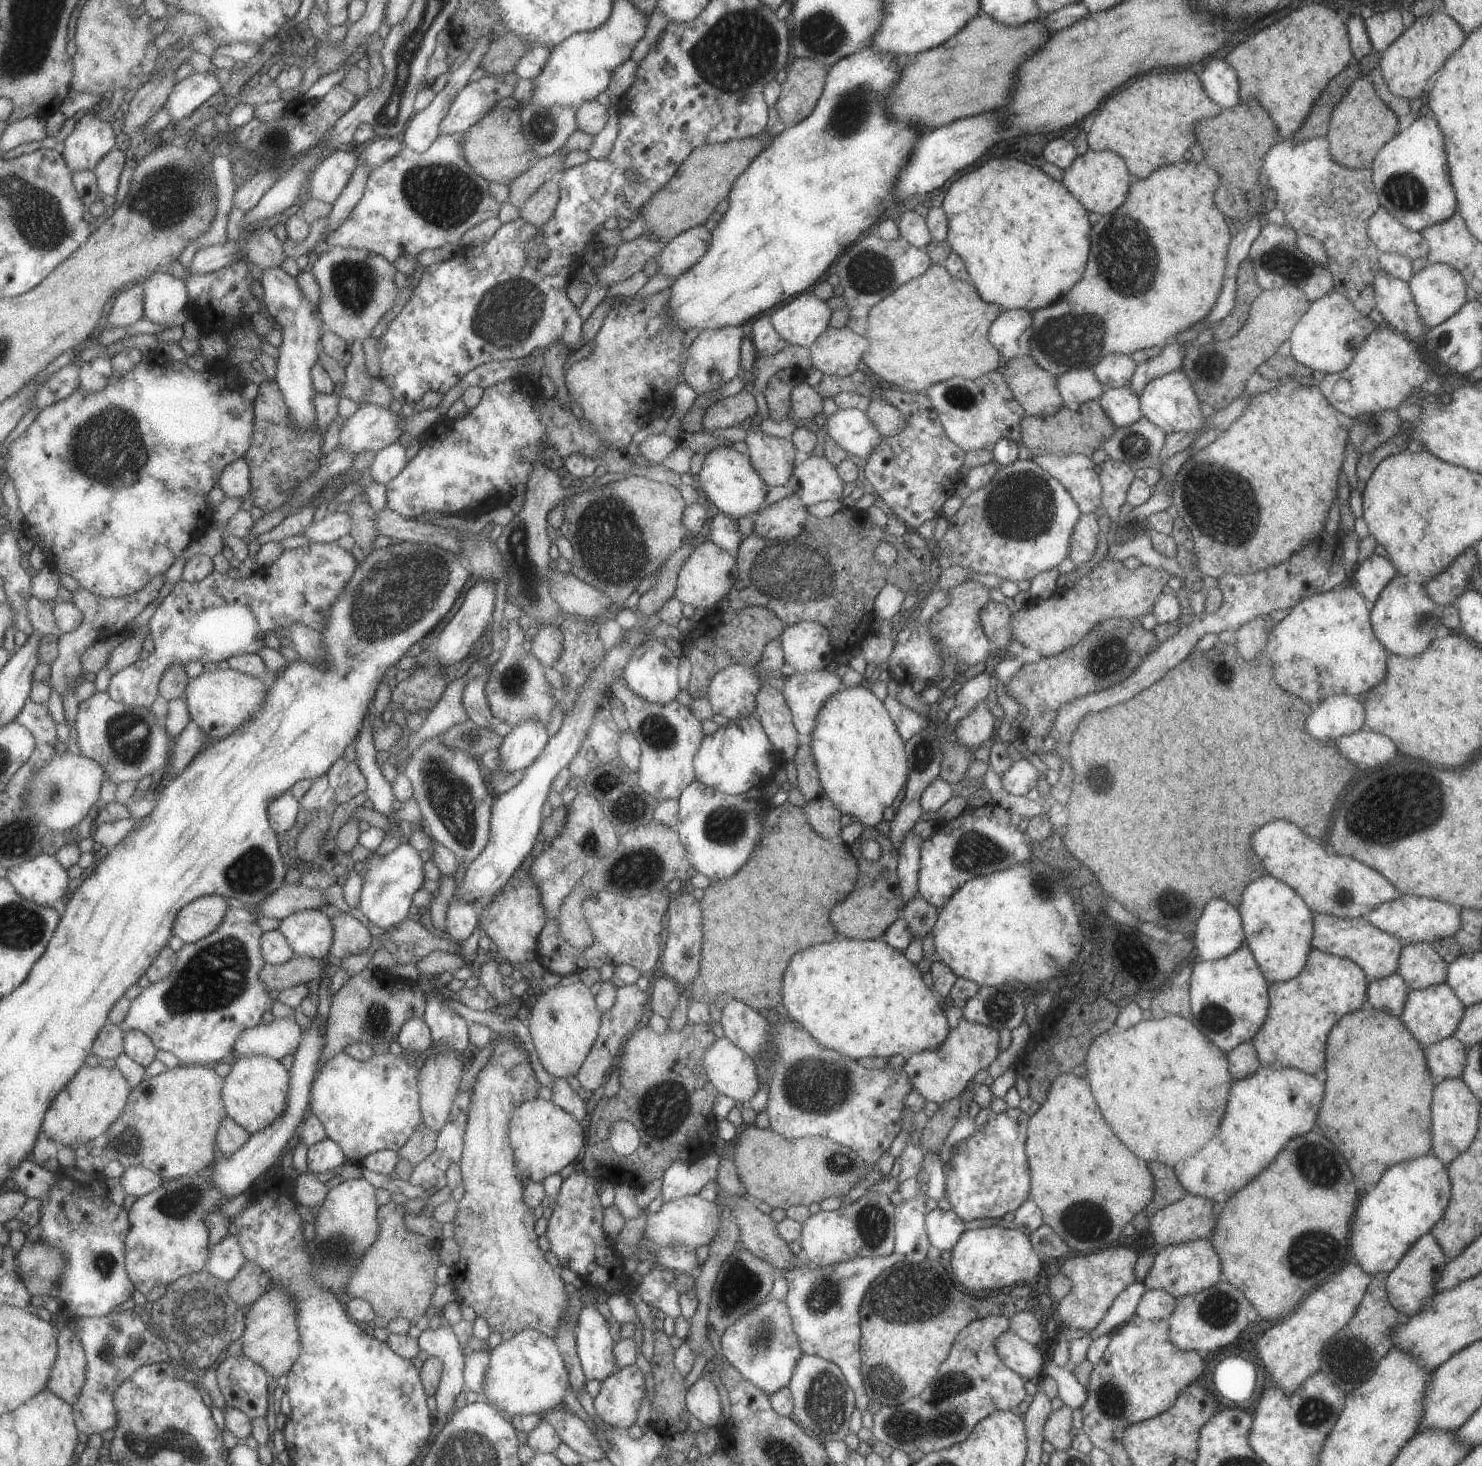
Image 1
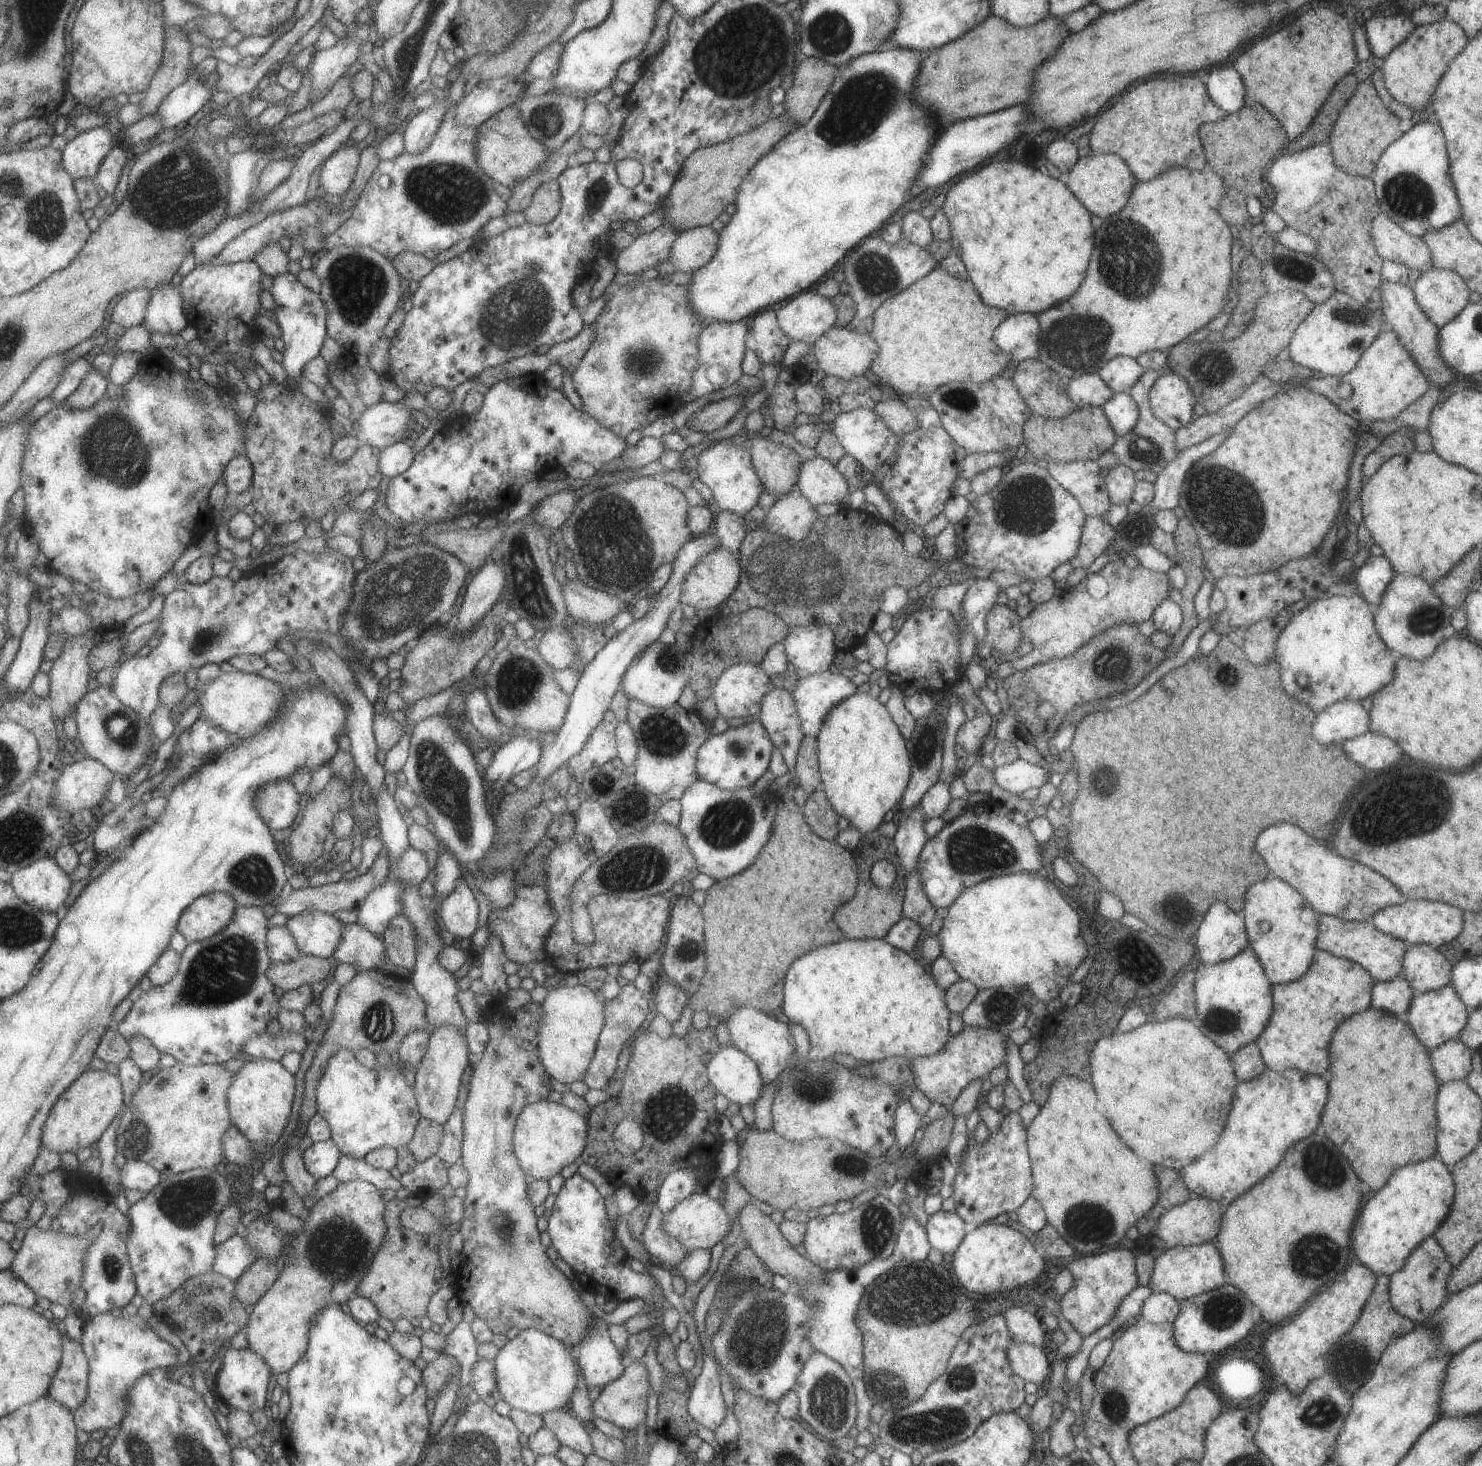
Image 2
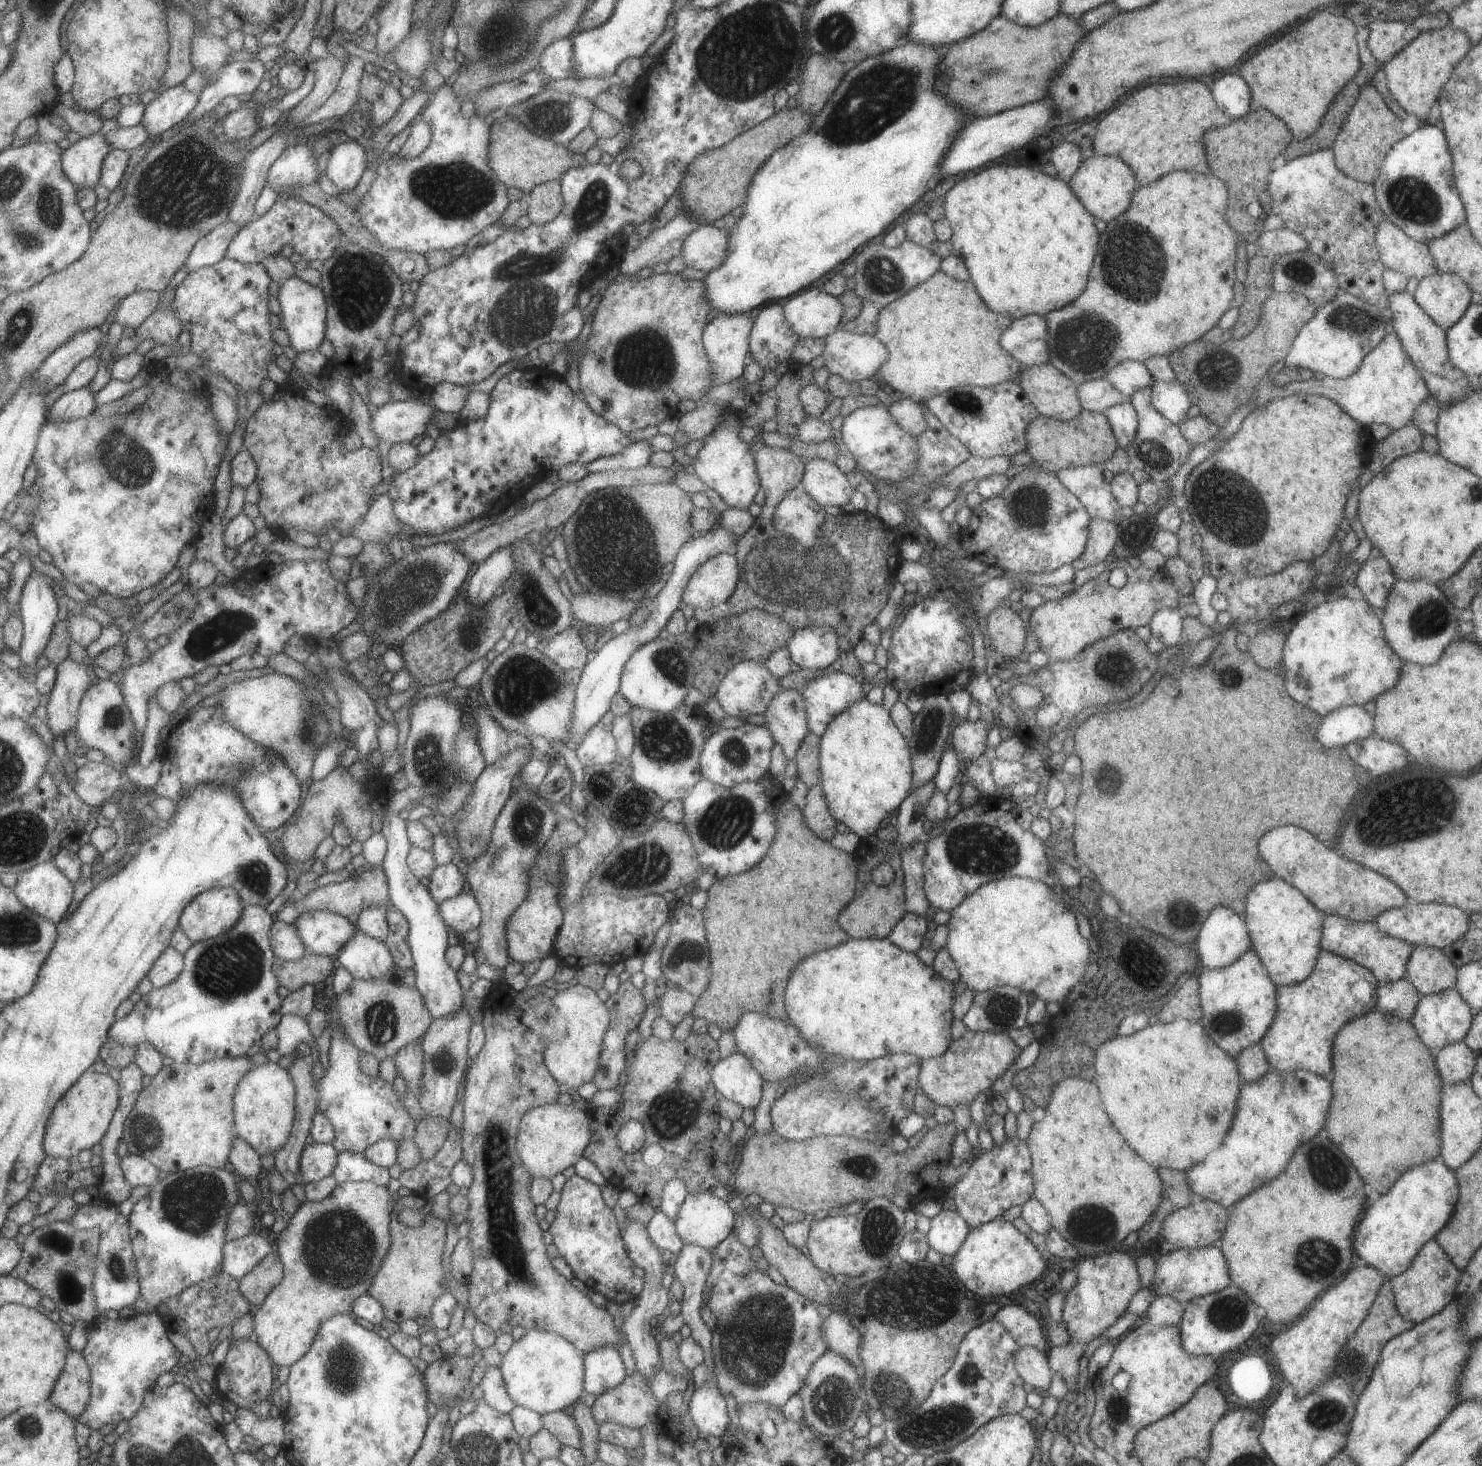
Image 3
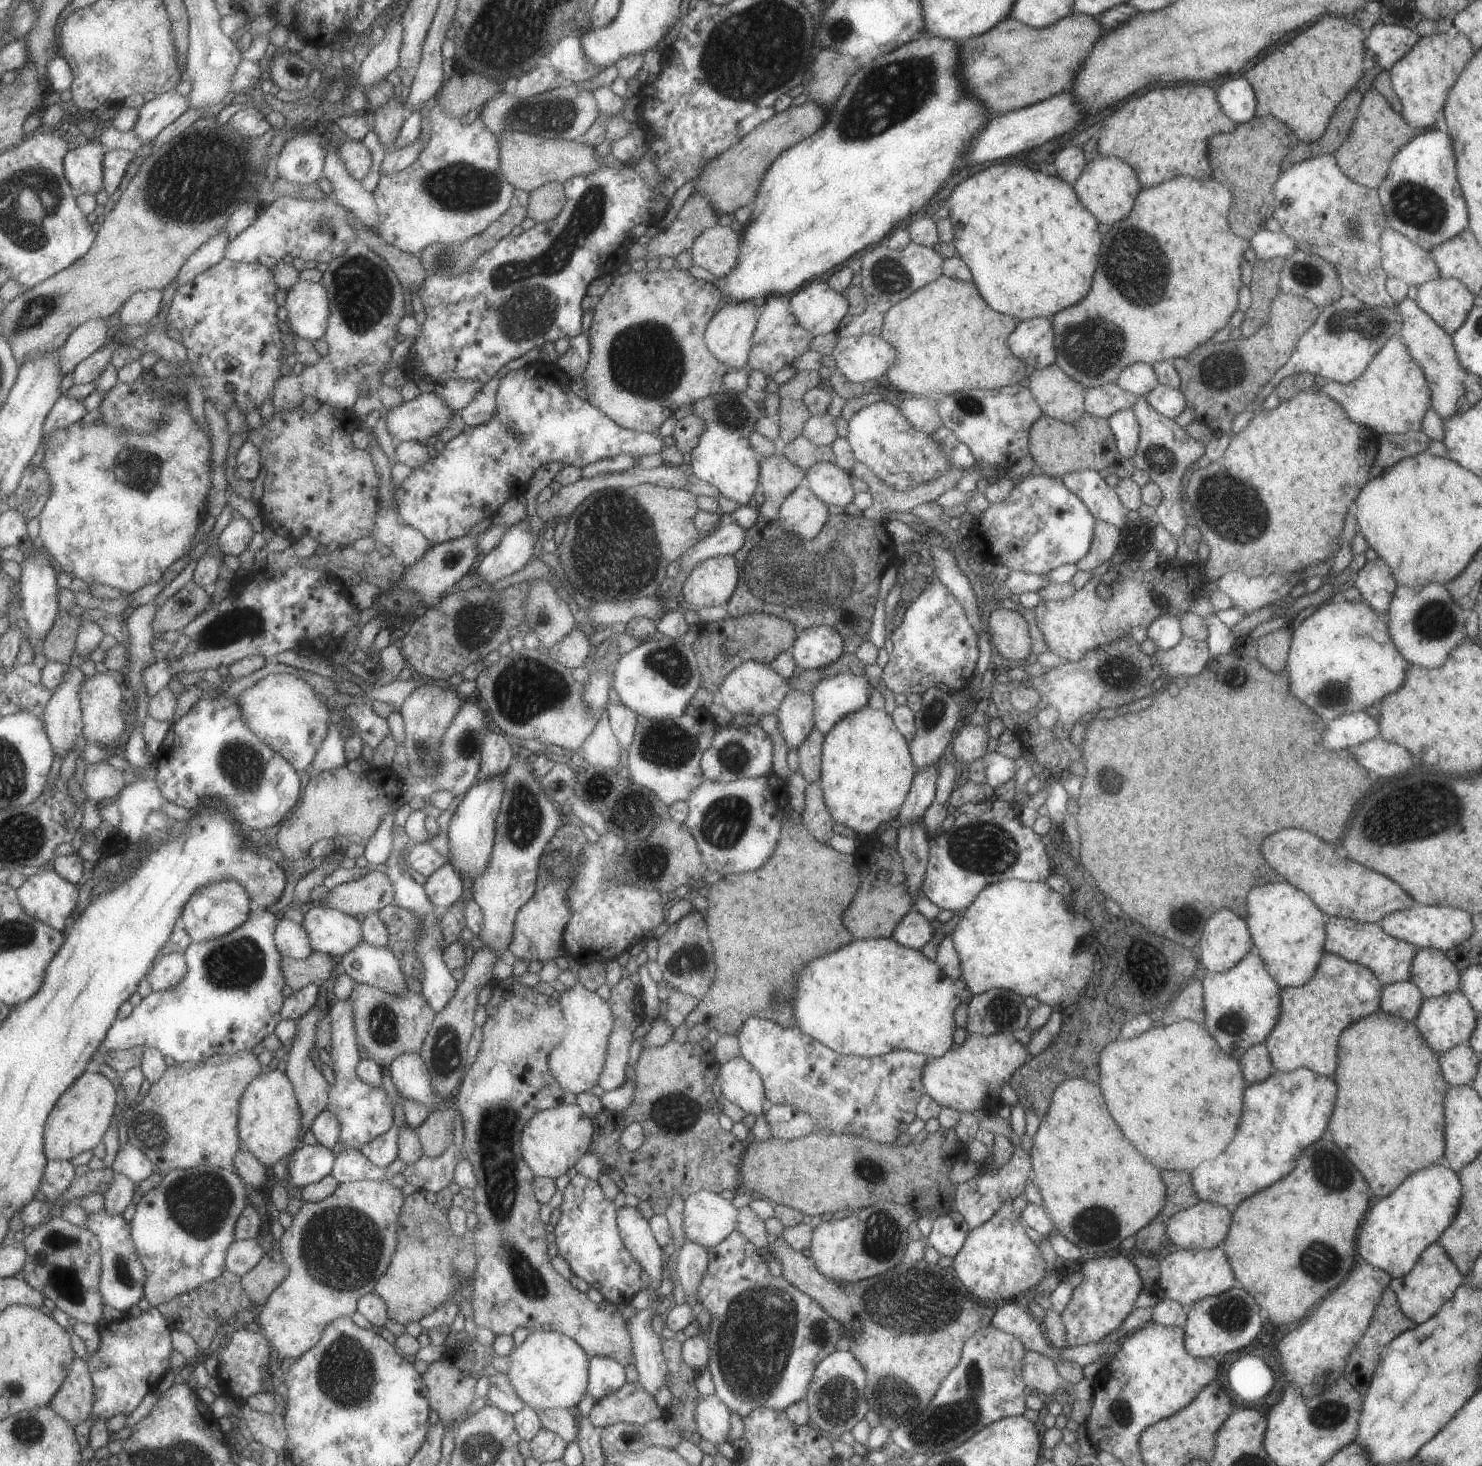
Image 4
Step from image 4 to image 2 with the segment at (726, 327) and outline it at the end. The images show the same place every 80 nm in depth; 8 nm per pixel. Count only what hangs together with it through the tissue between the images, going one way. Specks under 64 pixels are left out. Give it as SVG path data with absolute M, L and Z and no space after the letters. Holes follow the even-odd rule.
M747 319L735 322L713 321L704 324L698 336L698 365L692 374L689 390L691 399L719 390L719 388L727 388L739 379L742 374L741 361L747 350L743 337L749 329Z

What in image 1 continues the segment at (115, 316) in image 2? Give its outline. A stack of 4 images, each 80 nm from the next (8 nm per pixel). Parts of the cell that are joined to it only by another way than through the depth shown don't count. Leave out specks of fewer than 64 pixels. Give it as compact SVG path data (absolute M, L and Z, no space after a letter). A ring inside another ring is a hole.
M142 284L125 289L116 297L106 321L114 327L133 326L146 316L145 290Z

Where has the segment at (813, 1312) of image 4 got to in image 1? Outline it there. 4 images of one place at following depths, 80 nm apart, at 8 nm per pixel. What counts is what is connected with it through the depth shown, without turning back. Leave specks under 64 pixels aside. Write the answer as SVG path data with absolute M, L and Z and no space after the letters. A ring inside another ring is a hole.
M771 1296L725 1328L719 1342L719 1354L722 1362L733 1366L743 1380L753 1382L767 1396L787 1387L799 1358L804 1356L799 1350L797 1336L791 1330L791 1318L785 1302Z

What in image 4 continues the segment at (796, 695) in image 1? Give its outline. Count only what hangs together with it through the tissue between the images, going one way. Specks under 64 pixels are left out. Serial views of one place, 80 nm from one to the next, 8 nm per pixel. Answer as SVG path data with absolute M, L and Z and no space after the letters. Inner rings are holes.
M851 672L821 679L811 692L813 729L826 735L838 720L867 705L871 685L865 675Z

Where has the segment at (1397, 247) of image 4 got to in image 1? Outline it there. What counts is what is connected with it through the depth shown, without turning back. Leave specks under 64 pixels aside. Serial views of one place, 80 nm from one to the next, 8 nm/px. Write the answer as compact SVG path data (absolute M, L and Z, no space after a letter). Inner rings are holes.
M1381 206L1366 222L1367 234L1379 253L1397 253L1411 262L1428 255L1428 245L1421 233L1406 229Z

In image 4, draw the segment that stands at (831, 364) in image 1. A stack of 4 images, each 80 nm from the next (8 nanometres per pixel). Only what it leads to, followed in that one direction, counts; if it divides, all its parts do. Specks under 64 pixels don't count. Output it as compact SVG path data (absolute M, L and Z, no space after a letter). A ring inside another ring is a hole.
M881 335L839 337L833 350L828 350L847 380L863 383L875 380L892 364L895 349Z

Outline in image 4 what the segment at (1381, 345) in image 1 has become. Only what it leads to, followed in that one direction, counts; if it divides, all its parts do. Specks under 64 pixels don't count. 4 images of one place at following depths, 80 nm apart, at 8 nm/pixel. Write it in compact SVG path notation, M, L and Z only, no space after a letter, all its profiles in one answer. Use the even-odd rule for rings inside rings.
M1393 335L1373 355L1365 372L1353 382L1334 383L1311 388L1314 393L1330 396L1341 405L1351 422L1368 428L1377 436L1421 431L1421 419L1430 408L1430 390L1421 367L1410 357L1398 335Z

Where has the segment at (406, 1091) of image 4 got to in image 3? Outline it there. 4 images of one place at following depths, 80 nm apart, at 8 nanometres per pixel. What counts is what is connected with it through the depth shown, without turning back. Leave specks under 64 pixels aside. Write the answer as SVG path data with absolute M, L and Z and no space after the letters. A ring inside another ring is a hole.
M420 1040L401 1046L395 1053L392 1061L397 1074L405 1081L406 1091L413 1092L415 1097L419 1096L422 1070L422 1048Z

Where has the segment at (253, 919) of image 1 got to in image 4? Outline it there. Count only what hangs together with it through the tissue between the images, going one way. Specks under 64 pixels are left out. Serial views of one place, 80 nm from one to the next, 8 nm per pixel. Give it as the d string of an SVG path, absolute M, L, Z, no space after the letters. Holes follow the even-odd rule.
M267 910L265 913L261 914L253 911L250 914L249 920L243 926L240 926L232 933L226 934L224 937L211 939L210 941L192 941L185 950L189 967L188 975L176 987L167 989L166 991L152 991L149 995L143 998L136 1007L133 1008L134 1011L129 1018L117 1019L113 1023L112 1028L108 1030L108 1037L105 1038L103 1046L101 1046L100 1049L97 1049L95 1056L92 1058L91 1062L89 1062L87 1072L97 1072L99 1065L106 1062L106 1058L110 1052L132 1049L136 1046L158 1048L161 1052L164 1052L165 1056L171 1056L177 1063L200 1063L215 1055L232 1055L240 1053L241 1051L251 1051L255 1048L255 1046L257 1046L257 1044L263 1042L269 1034L275 1034L277 1026L280 1025L280 1022L283 1019L282 1008L284 1007L284 1002L286 1001L283 990L285 990L285 986L288 985L284 970L282 969L284 956L280 951L280 947L278 947L276 943L276 930L278 922L278 916L272 911Z

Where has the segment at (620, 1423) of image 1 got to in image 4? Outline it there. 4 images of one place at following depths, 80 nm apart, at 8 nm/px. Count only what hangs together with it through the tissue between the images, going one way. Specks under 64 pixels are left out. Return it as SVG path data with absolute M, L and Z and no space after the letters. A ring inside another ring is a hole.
M639 1382L625 1383L621 1388L594 1402L588 1414L589 1422L598 1429L615 1423L642 1425L663 1416L656 1400Z

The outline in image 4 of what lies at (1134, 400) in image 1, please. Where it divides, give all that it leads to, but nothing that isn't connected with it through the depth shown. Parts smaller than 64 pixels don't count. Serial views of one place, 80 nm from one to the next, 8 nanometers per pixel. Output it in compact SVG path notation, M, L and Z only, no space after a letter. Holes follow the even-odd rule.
M1129 409L1118 410L1108 418L1108 425L1116 442L1117 456L1131 459L1139 442L1135 415Z

